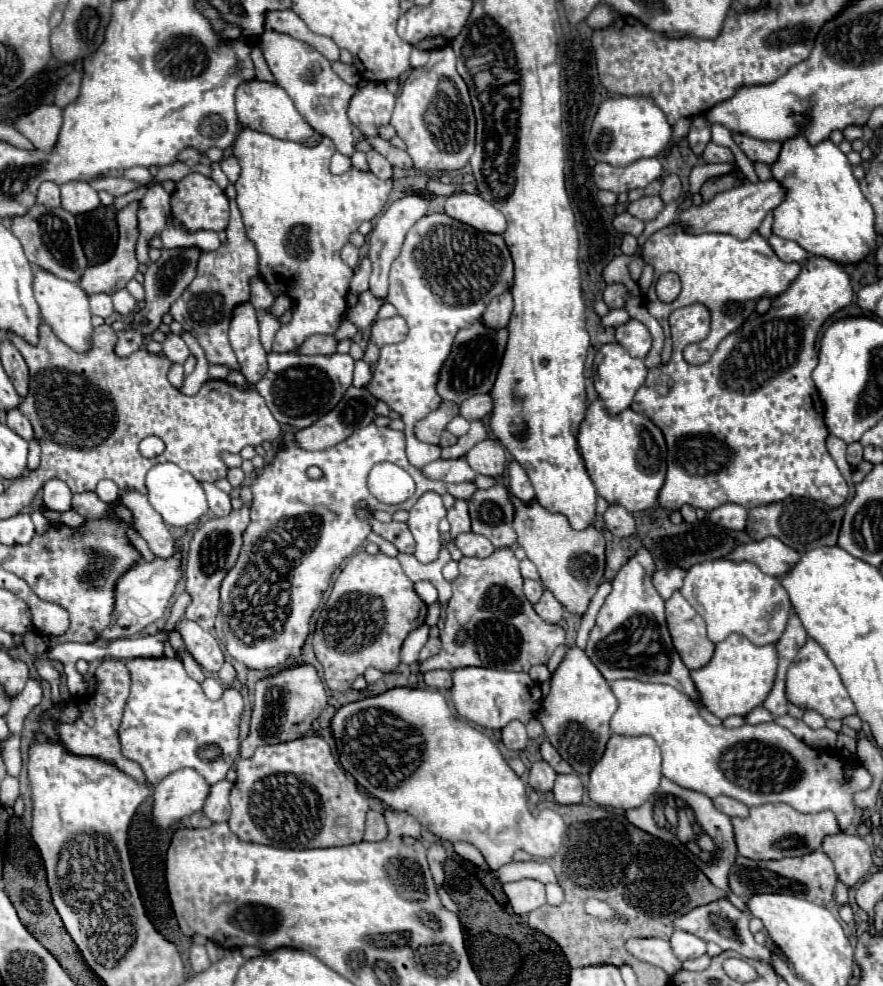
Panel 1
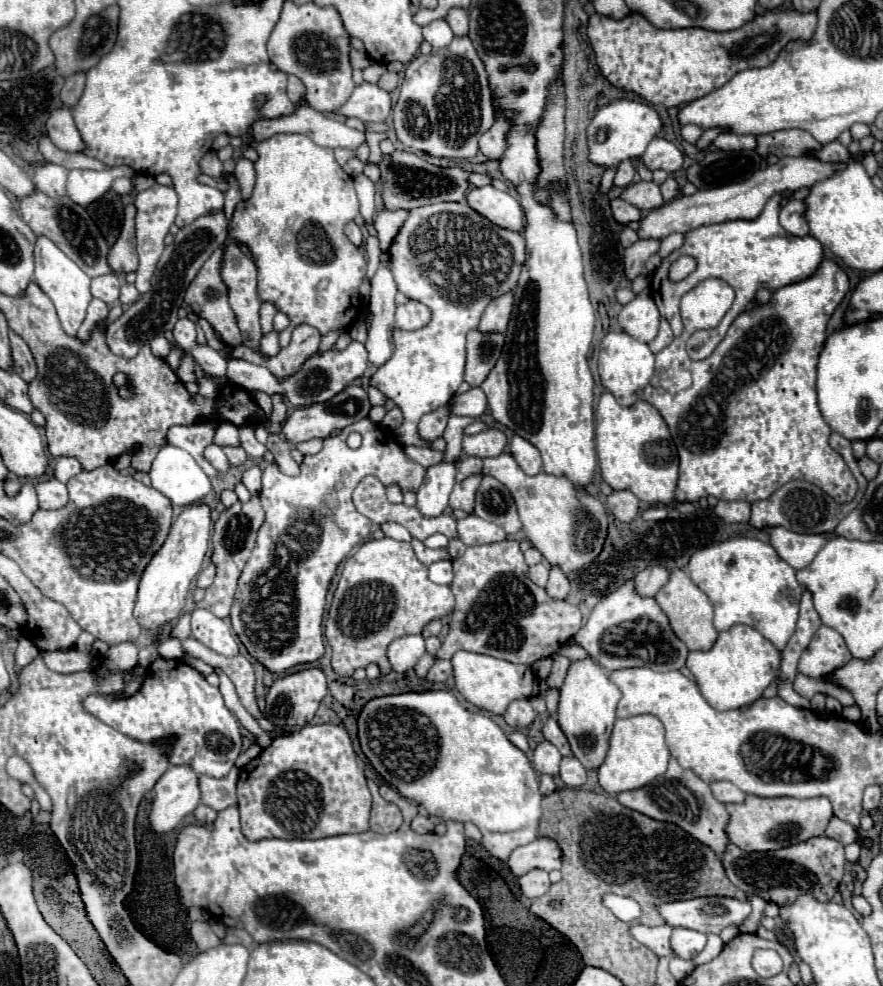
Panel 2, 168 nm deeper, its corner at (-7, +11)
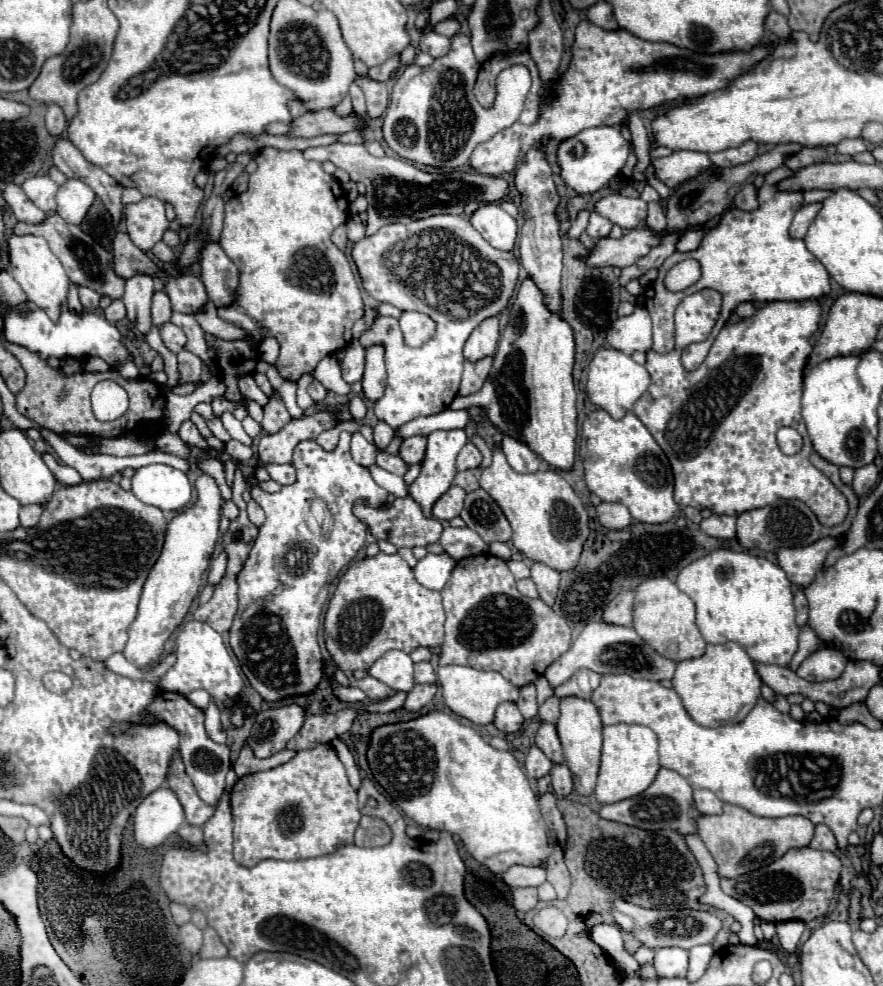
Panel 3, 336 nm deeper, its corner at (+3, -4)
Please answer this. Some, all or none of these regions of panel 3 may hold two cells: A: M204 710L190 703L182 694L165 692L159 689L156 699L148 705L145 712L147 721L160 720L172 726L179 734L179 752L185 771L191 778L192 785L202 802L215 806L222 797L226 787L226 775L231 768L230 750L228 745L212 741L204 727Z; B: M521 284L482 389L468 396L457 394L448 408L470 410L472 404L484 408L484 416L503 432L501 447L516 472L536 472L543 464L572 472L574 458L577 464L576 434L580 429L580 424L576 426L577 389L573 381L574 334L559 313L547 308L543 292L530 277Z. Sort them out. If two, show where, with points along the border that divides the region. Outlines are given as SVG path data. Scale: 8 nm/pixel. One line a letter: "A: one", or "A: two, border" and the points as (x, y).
A: one
B: two, border (504, 435), (511, 435), (523, 441), (539, 457), (542, 464)

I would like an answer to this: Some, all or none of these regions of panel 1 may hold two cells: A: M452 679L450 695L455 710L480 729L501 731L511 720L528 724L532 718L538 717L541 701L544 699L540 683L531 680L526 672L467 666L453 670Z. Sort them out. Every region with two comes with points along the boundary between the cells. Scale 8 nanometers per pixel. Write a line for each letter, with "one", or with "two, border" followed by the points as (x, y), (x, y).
A: one

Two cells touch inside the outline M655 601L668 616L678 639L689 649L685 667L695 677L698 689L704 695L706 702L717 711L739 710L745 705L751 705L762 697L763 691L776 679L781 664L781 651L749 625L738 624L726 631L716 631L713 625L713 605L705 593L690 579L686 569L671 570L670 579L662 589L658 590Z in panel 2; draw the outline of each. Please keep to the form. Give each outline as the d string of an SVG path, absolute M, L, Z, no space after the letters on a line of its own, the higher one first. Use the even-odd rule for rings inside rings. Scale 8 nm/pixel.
M686 569L671 570L670 579L656 593L655 601L668 616L670 625L678 639L683 641L689 651L706 651L712 649L719 631L713 625L713 605L705 593L695 585Z
M733 625L731 629L719 632L712 649L706 651L689 651L685 667L690 670L698 689L706 702L717 711L739 710L760 699L763 691L776 679L781 664L781 651L776 649L768 639L749 625Z

